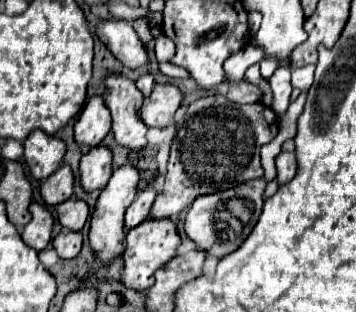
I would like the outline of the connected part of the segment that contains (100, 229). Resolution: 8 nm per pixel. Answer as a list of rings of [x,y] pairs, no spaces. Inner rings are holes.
[[[126,162],[122,164],[120,168],[114,170],[108,186],[100,192],[100,198],[94,206],[94,212],[92,212],[92,220],[90,220],[90,244],[96,252],[96,258],[98,262],[102,264],[108,264],[112,262],[112,258],[120,256],[124,246],[122,246],[122,240],[124,240],[124,212],[126,208],[134,202],[136,198],[136,188],[138,188],[138,170],[134,168],[134,164]]]

